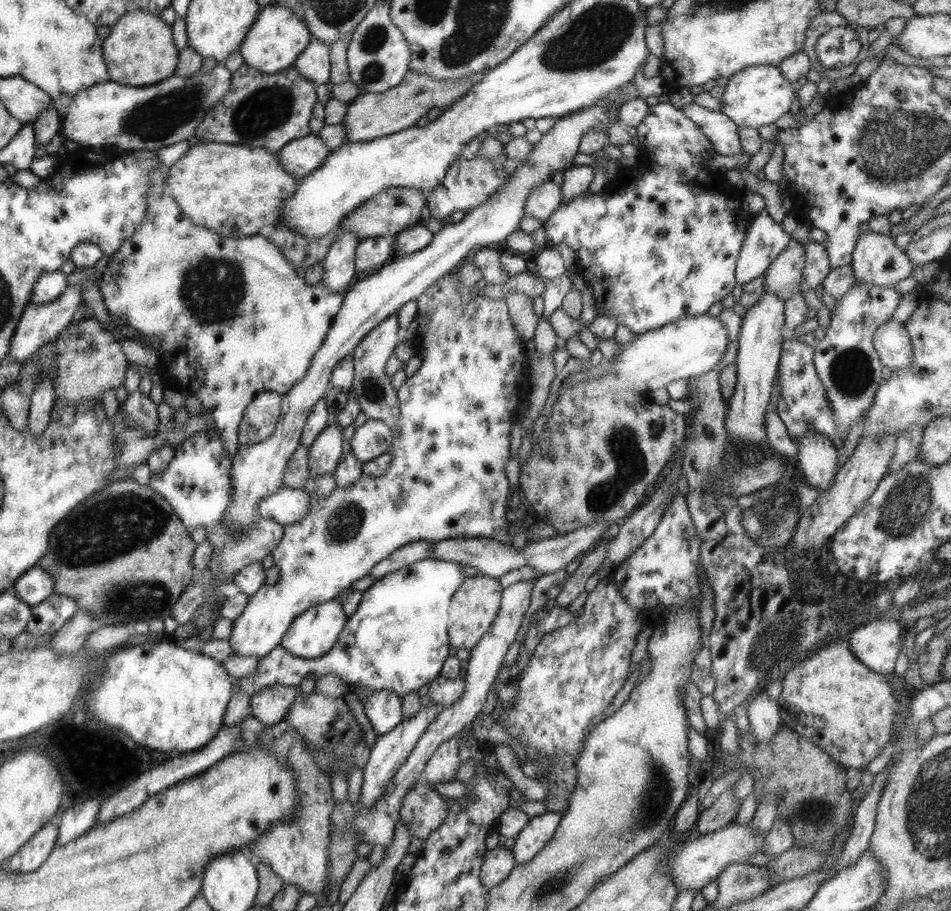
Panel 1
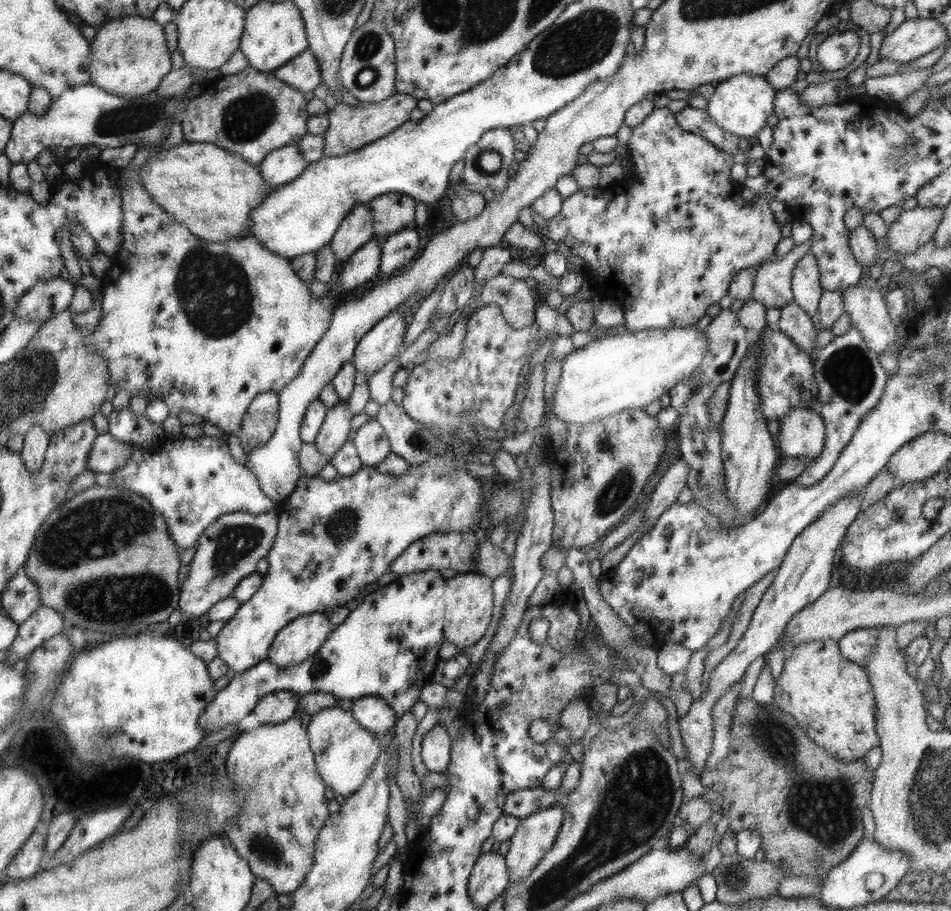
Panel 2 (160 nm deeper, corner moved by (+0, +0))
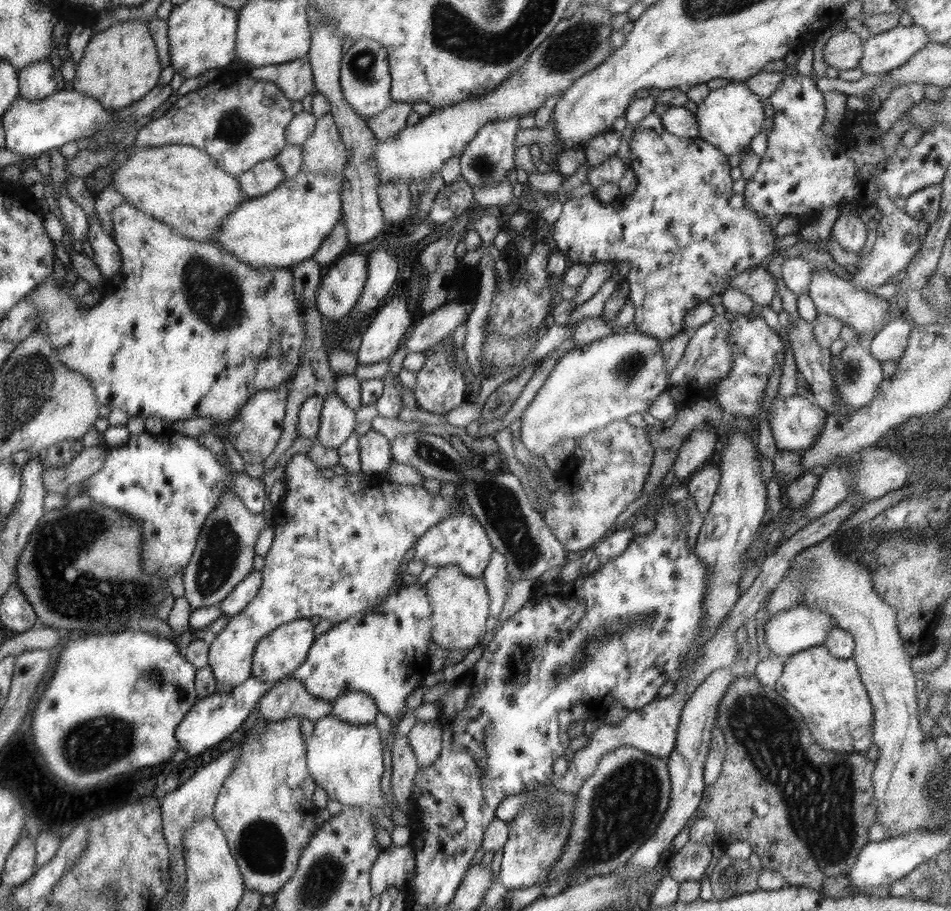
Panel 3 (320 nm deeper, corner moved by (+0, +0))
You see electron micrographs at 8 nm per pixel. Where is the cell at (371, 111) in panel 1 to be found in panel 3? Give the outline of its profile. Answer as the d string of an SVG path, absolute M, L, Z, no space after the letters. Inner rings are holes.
M331 113L316 121L314 130L301 147L304 152L301 172L328 176L344 171L348 152Z

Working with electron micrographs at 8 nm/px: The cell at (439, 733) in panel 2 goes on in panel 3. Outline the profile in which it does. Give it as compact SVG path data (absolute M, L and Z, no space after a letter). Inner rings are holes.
M417 721L407 737L420 767L430 766L438 760L442 748L442 729L437 721Z

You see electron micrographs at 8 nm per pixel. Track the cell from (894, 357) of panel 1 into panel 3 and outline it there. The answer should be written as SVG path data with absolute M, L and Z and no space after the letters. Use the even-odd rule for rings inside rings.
M816 266L812 269L807 294L814 301L818 313L835 316L844 324L854 327L858 336L868 340L872 340L880 331L879 324L884 321L884 316L890 308L886 299L873 292L856 290L850 279L838 277L833 271L816 269Z

